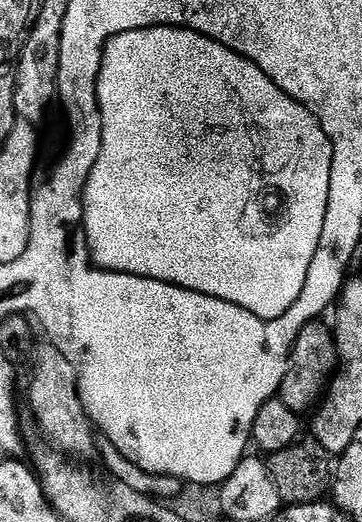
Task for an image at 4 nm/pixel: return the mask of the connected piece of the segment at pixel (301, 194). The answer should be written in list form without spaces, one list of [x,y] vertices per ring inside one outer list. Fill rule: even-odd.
[[[169,25],[132,29],[114,36],[104,49],[98,101],[102,111],[102,151],[84,189],[84,236],[91,260],[111,273],[154,279],[227,302],[239,302],[271,321],[278,320],[302,295],[314,255],[322,248],[330,203],[332,140],[304,105],[286,95],[255,63],[224,44],[189,29]]]

